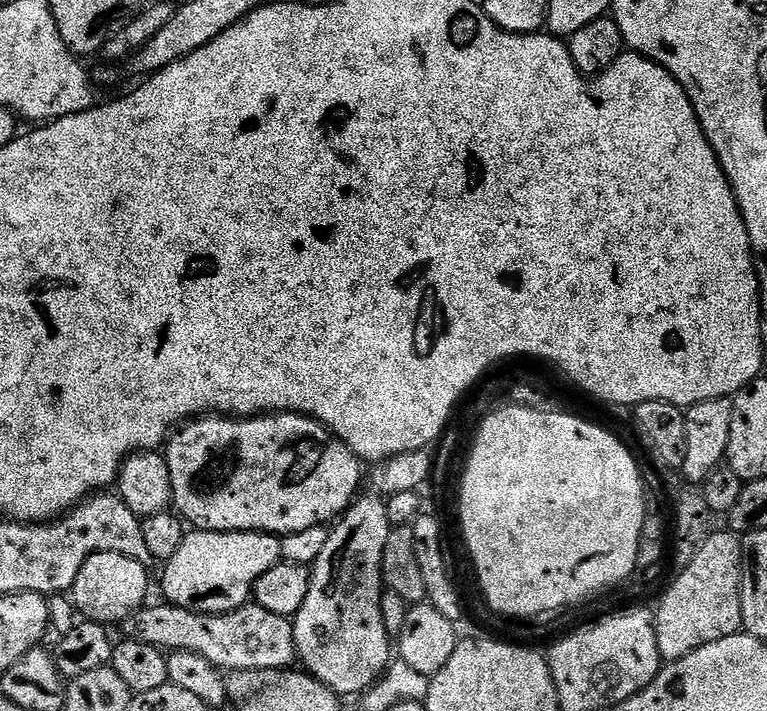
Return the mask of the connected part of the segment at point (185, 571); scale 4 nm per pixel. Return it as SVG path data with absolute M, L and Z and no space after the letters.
M193 531L178 554L167 561L164 596L169 605L193 614L222 616L243 609L253 595L256 580L281 563L280 544L281 537L266 532Z

